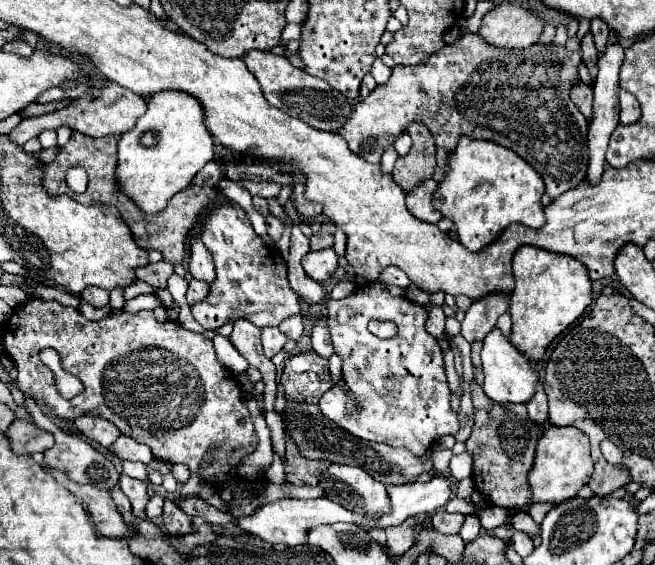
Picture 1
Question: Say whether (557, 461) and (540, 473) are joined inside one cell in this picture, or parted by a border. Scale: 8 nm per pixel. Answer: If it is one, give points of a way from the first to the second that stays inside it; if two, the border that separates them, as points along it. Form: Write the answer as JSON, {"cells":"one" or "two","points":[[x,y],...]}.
{"cells":"one","points":[[550,468]]}

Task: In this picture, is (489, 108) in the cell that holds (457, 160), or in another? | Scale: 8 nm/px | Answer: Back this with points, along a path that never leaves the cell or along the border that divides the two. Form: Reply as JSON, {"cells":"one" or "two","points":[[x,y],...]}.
{"cells":"two","points":[[437,183],[444,179],[448,153],[453,151],[453,148],[456,148],[461,135],[467,135],[471,138],[507,147],[523,159]]}

